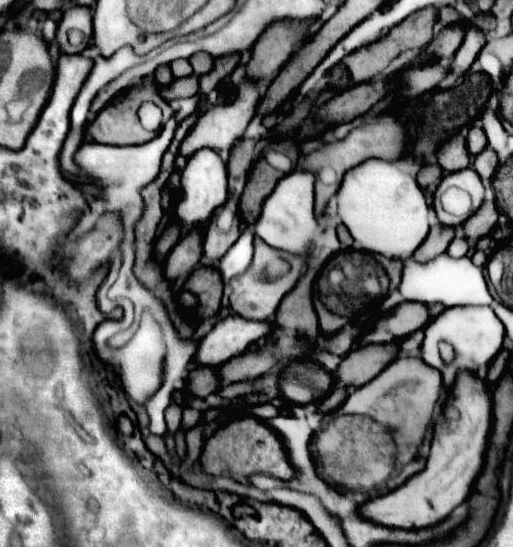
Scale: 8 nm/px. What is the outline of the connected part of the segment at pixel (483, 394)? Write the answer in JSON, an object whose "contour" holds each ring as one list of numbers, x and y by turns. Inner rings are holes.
{"contour":[[462,372,446,404,452,406,456,412,444,412,438,420,438,426,434,426,434,444,430,446,426,468,386,496,364,502,358,508,358,514,362,518,388,528,420,530,438,524,466,500,470,486,476,480,484,462,484,450,492,426,492,402,488,398,486,384,476,376]]}

